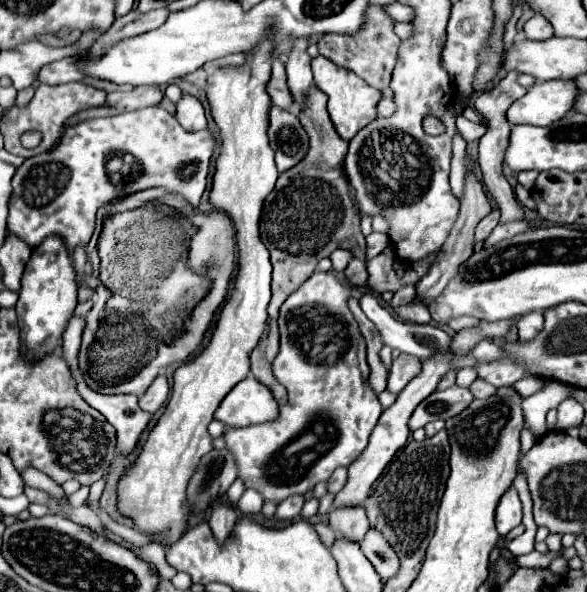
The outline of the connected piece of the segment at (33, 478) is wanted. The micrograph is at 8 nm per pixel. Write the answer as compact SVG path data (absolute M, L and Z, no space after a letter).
M31 467L21 472L20 475L26 485L45 490L60 502L67 500L67 495L62 487L43 472Z

